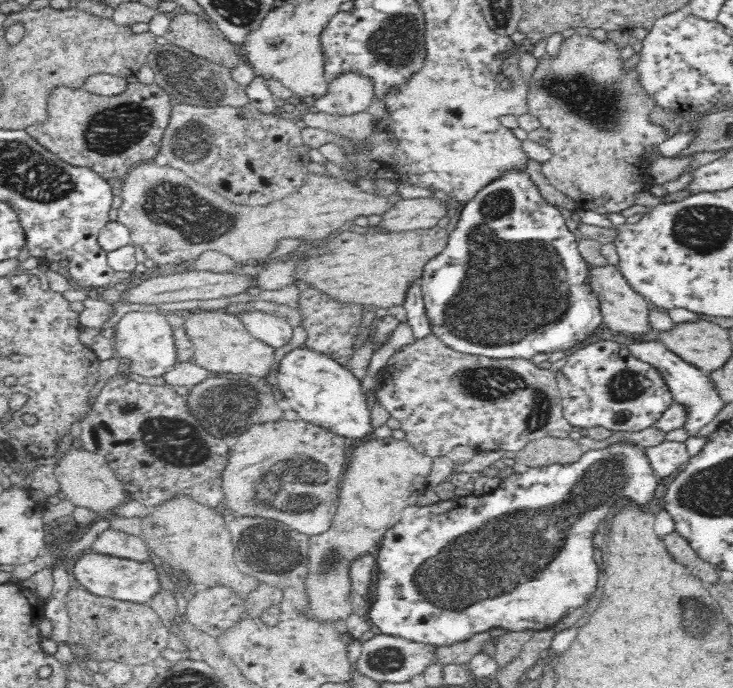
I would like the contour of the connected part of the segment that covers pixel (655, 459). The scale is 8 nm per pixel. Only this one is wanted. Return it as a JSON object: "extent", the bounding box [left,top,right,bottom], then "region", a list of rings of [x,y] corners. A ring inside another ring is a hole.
{"extent":[646,441,690,478],"region":[[[663,441],[656,446],[646,447],[652,468],[659,478],[666,478],[690,460],[686,444],[677,441]]]}

